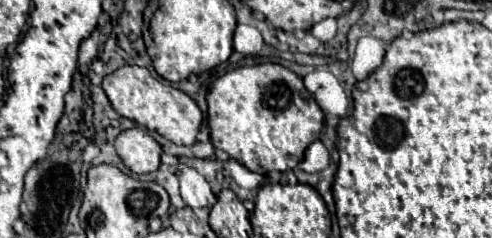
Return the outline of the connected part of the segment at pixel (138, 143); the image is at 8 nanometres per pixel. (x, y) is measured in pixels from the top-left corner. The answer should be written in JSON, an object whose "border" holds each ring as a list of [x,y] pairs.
{"border":[[[140,128],[124,130],[116,138],[116,152],[124,166],[136,174],[148,174],[160,166],[160,144]]]}

